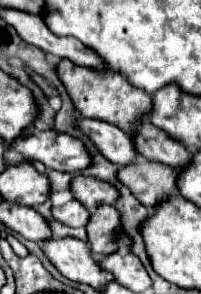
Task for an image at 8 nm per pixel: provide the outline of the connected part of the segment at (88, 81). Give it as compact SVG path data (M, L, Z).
M60 59L56 65L56 73L58 73L58 79L64 83L76 111L82 117L92 117L92 119L114 123L122 131L134 135L138 131L138 121L142 119L142 115L152 109L152 101L150 101L152 97L146 91L134 87L126 79L126 75L118 71L110 71L110 69L98 71L98 69L74 65L70 59Z

